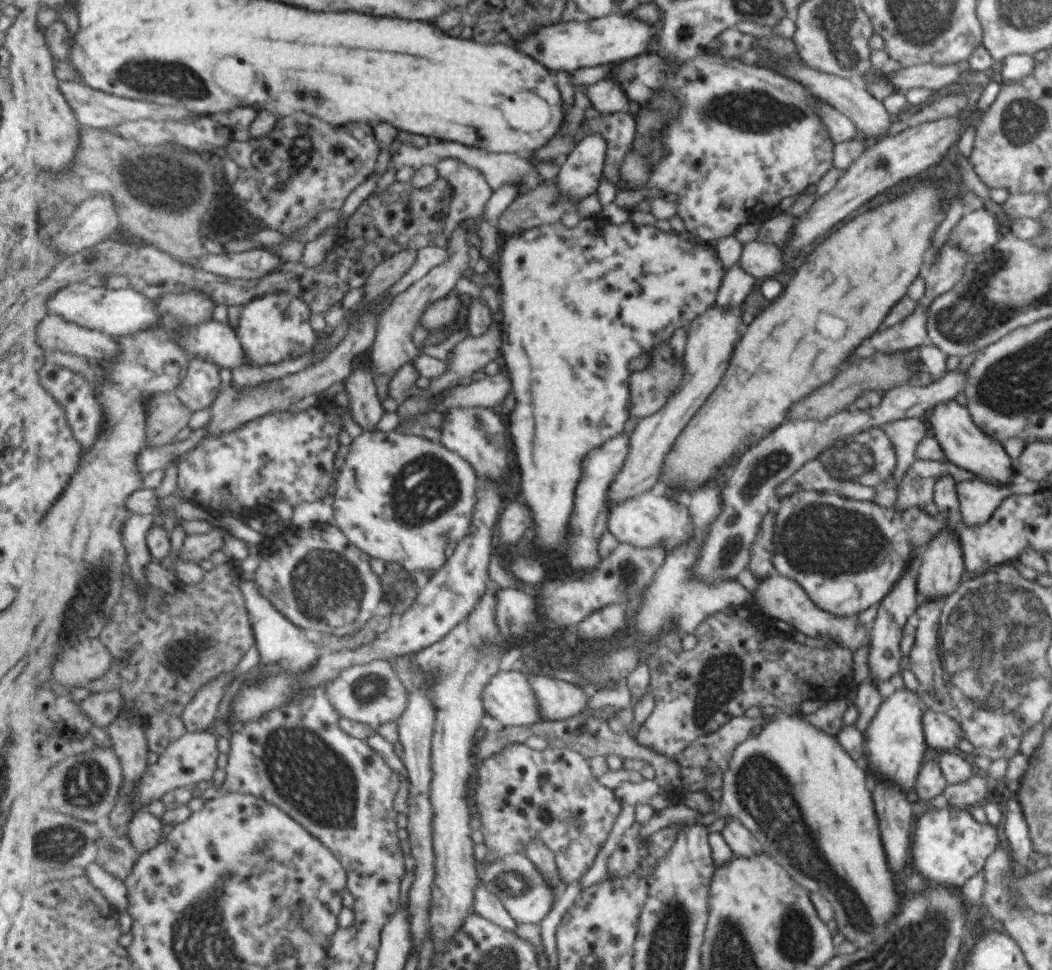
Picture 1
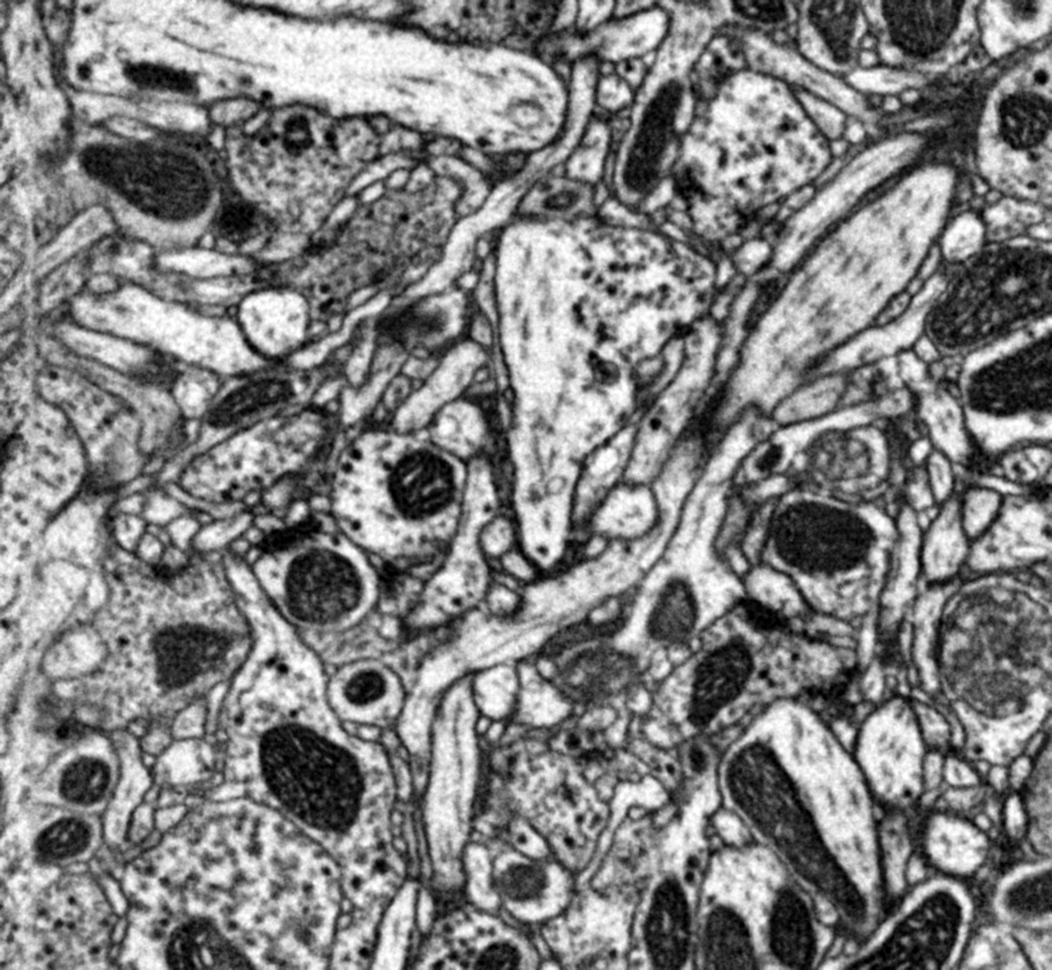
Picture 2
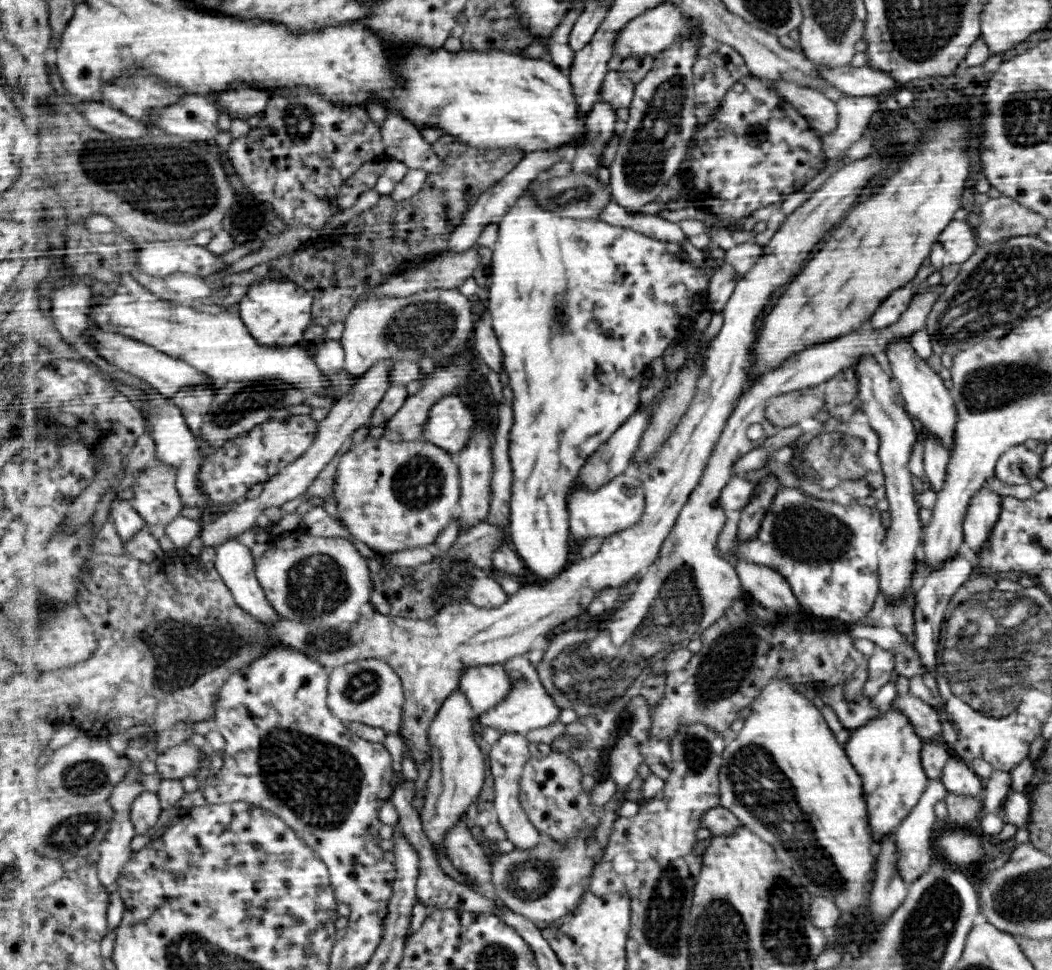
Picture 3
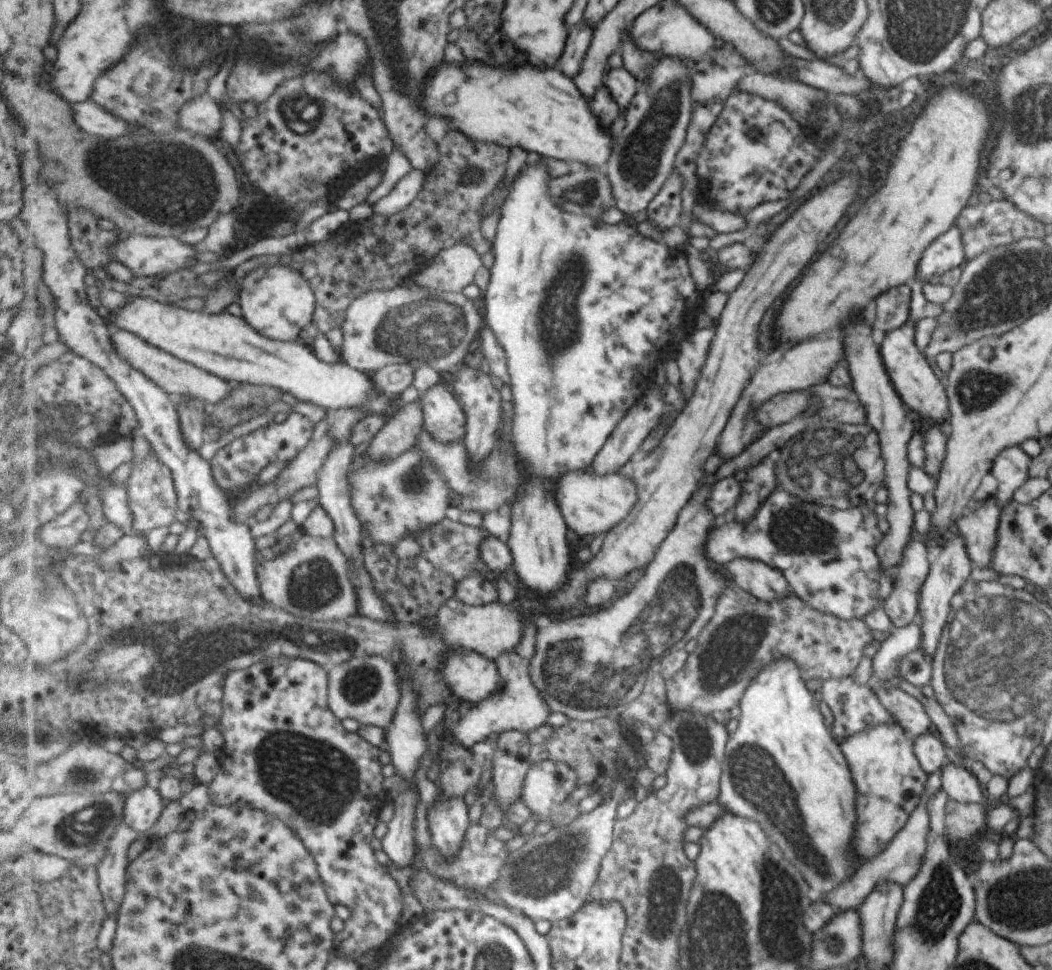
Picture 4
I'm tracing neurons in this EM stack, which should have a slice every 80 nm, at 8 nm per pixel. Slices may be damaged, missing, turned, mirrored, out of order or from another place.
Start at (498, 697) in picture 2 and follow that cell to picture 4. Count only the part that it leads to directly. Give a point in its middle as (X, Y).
(474, 679)

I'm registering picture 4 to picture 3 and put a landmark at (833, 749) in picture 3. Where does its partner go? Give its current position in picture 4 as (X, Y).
(833, 749)

